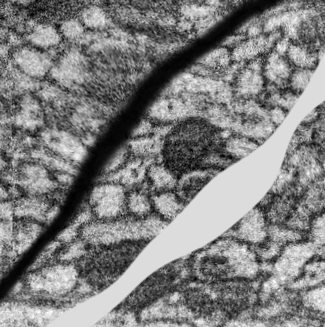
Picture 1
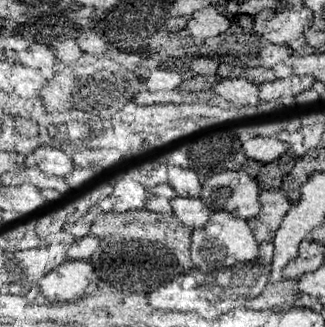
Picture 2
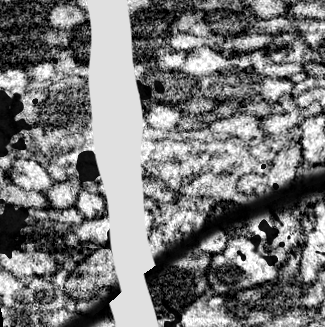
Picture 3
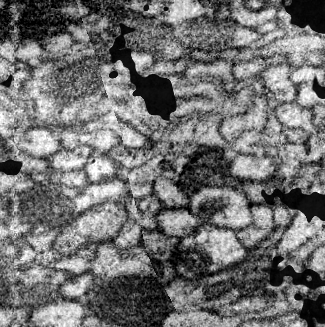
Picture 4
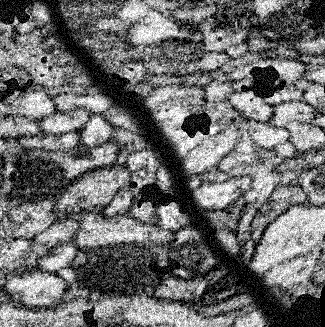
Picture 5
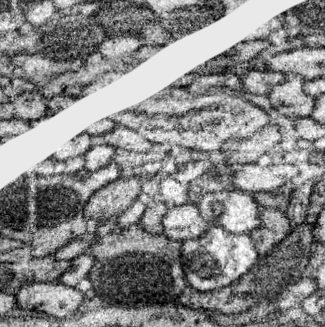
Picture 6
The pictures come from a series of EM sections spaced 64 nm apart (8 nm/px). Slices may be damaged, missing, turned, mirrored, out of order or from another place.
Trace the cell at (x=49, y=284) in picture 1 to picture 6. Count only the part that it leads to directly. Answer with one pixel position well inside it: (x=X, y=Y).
(x=61, y=301)

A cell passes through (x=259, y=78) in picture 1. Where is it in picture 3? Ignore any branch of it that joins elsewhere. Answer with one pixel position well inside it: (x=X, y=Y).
(x=283, y=169)

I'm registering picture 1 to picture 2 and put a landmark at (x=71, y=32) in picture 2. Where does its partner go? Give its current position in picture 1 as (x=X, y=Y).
(x=68, y=9)

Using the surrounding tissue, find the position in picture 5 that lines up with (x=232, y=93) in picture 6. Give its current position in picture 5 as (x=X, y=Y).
(x=182, y=106)

